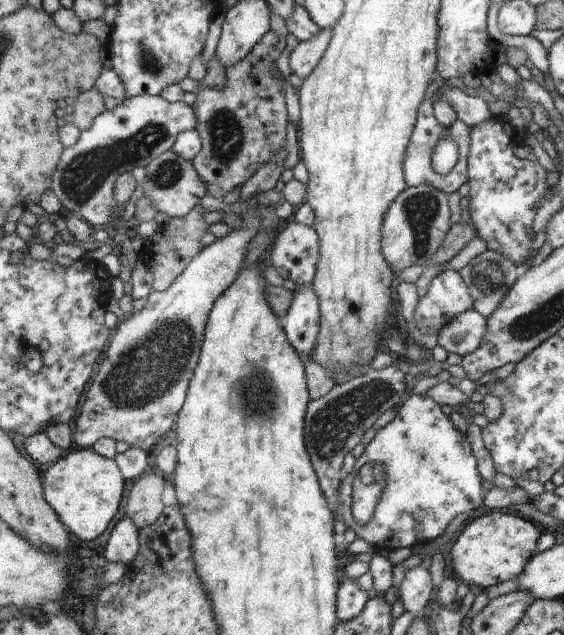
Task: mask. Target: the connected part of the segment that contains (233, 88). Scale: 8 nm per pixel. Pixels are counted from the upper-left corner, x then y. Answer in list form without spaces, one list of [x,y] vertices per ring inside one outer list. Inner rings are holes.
[[[269,29],[240,62],[225,68],[226,82],[223,86],[201,87],[196,93],[197,99],[191,107],[196,115],[195,129],[201,138],[201,149],[190,162],[206,185],[207,193],[216,198],[222,198],[242,186],[263,164],[285,148],[289,119],[282,81],[274,74],[277,70],[275,62],[285,47],[284,36]]]

